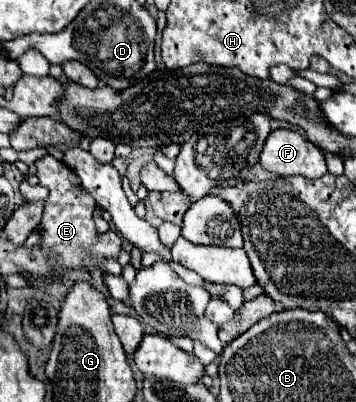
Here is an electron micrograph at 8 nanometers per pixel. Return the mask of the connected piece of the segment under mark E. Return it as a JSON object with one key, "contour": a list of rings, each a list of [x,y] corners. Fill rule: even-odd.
{"contour":[[[45,155],[35,163],[39,185],[49,189],[49,197],[43,201],[43,215],[39,223],[39,247],[49,255],[51,277],[71,269],[91,269],[105,259],[117,259],[121,251],[121,239],[117,233],[99,233],[91,213],[95,199],[81,187],[77,175],[59,159]]]}

